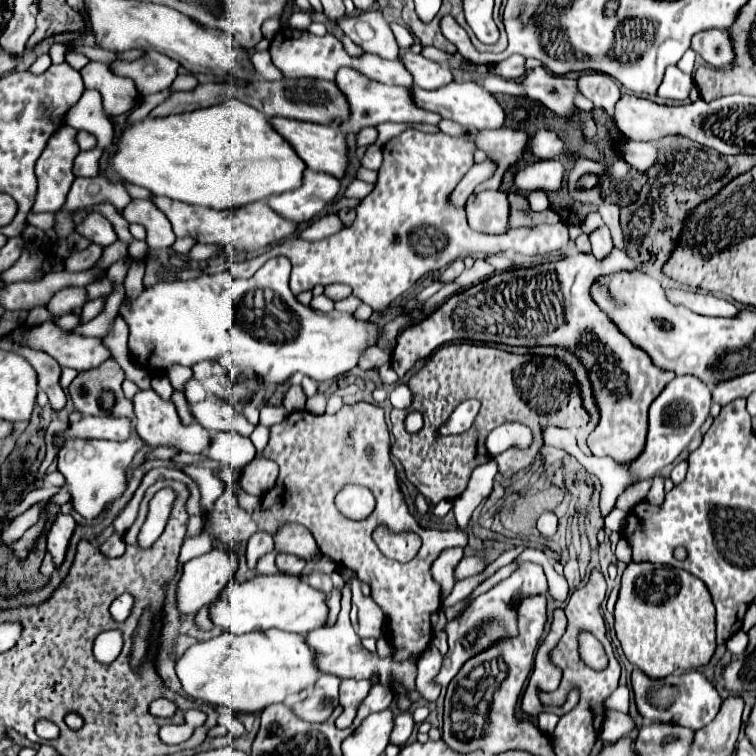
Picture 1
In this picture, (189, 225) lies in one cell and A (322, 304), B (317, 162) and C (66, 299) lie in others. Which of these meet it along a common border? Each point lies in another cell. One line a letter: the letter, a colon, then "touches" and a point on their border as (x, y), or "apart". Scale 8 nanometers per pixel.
A: apart
B: apart
C: apart

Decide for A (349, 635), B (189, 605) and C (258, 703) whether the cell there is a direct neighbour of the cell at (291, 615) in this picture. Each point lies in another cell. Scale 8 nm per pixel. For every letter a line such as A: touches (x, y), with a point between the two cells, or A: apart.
A: touches (314, 629)
B: touches (222, 590)
C: touches (264, 630)

